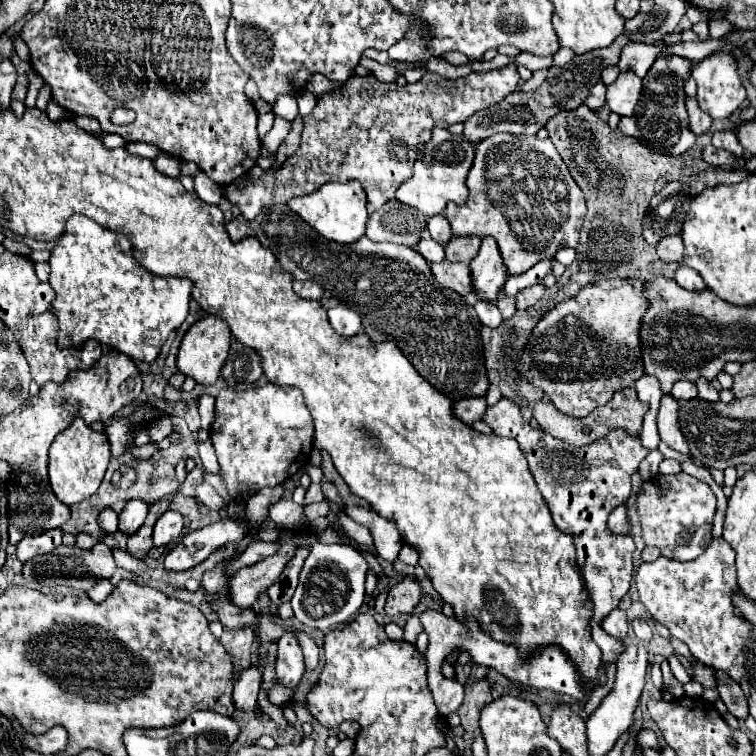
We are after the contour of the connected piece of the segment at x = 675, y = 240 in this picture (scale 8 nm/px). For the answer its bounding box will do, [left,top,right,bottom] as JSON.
[657,235,683,263]

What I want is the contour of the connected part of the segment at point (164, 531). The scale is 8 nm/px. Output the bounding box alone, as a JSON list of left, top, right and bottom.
[153,511,183,547]

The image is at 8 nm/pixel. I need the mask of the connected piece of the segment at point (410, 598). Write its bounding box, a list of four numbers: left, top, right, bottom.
[385,577,421,615]

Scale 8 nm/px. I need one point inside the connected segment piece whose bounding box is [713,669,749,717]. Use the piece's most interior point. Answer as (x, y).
(732, 695)

